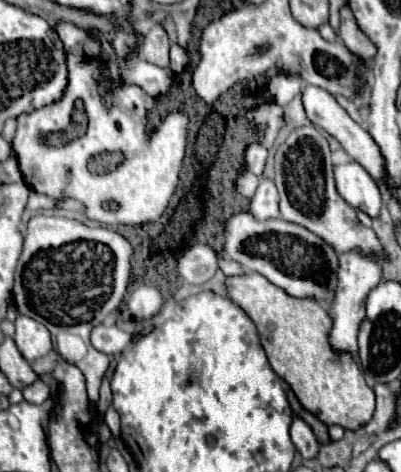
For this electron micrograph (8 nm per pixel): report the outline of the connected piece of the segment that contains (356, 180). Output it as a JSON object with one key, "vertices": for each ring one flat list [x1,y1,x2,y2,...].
{"vertices":[[359,162,337,164,333,166,333,172,339,196,355,210,363,210,371,218,377,218,383,204,381,190,369,172]]}

